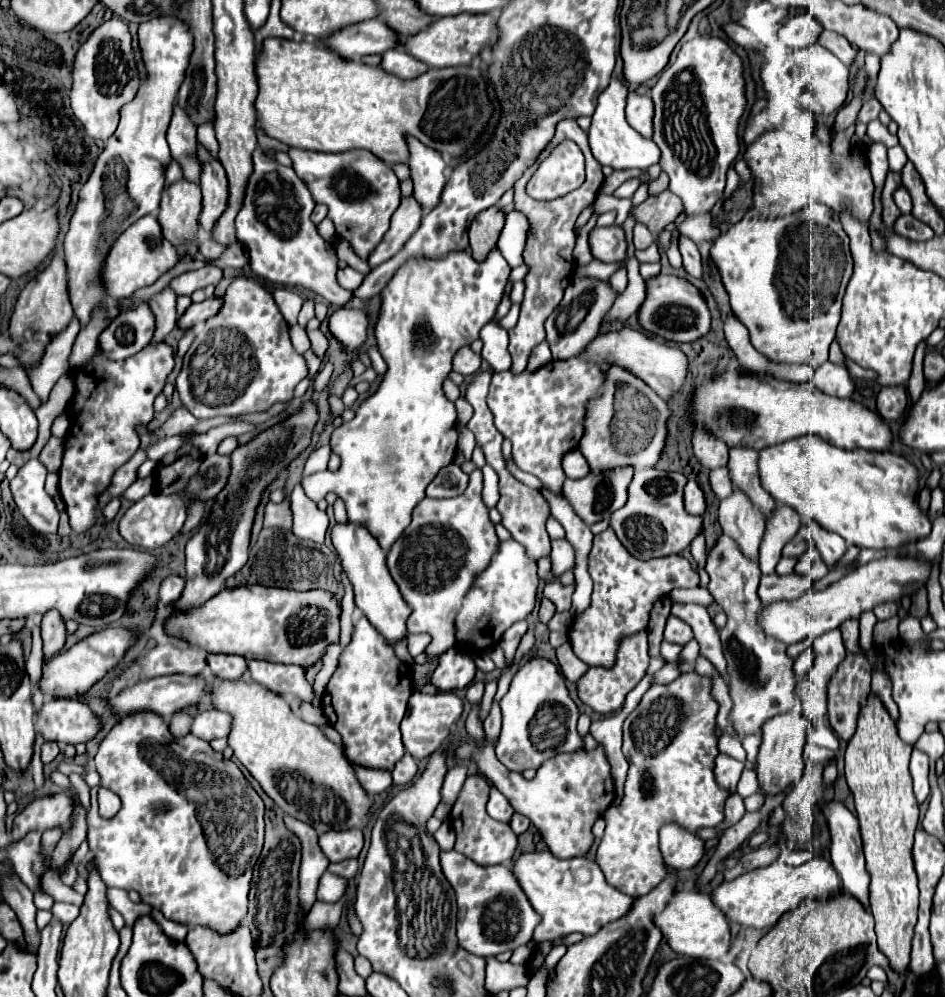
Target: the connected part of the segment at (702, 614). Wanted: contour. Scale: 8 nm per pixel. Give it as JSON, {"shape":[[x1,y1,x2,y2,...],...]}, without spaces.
{"shape":[[674,603,672,615,684,619,692,627,694,637,700,643,700,655,710,659,712,665,716,667,716,671,728,681,728,669,726,669,726,659,722,655,722,647,720,647,720,635,716,631,706,607,696,605,696,603]]}

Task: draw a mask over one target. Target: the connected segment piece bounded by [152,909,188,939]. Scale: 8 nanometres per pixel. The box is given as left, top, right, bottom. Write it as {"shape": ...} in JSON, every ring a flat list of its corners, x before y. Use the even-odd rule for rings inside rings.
{"shape":[[152,911,152,917,160,923,160,927,162,927,162,931,170,937,170,939,184,939,186,937,186,925,178,925,176,921,170,921,170,919,166,919,160,911]]}

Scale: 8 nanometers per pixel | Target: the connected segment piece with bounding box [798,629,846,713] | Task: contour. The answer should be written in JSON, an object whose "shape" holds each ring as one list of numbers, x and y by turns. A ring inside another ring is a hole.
{"shape":[[840,629,824,633,812,645,814,649,814,665,810,667,808,675,798,683,798,697,800,701,812,701,814,713,824,713,826,709,826,689,830,679,834,677,838,665,846,657,846,649,842,643]]}

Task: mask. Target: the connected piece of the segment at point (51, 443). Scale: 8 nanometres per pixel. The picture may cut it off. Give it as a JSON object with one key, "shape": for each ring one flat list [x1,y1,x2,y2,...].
{"shape":[[52,435,44,445,42,453,38,455,38,461,42,461,48,473,58,473,58,469,62,467,62,445,64,445,64,437]]}

